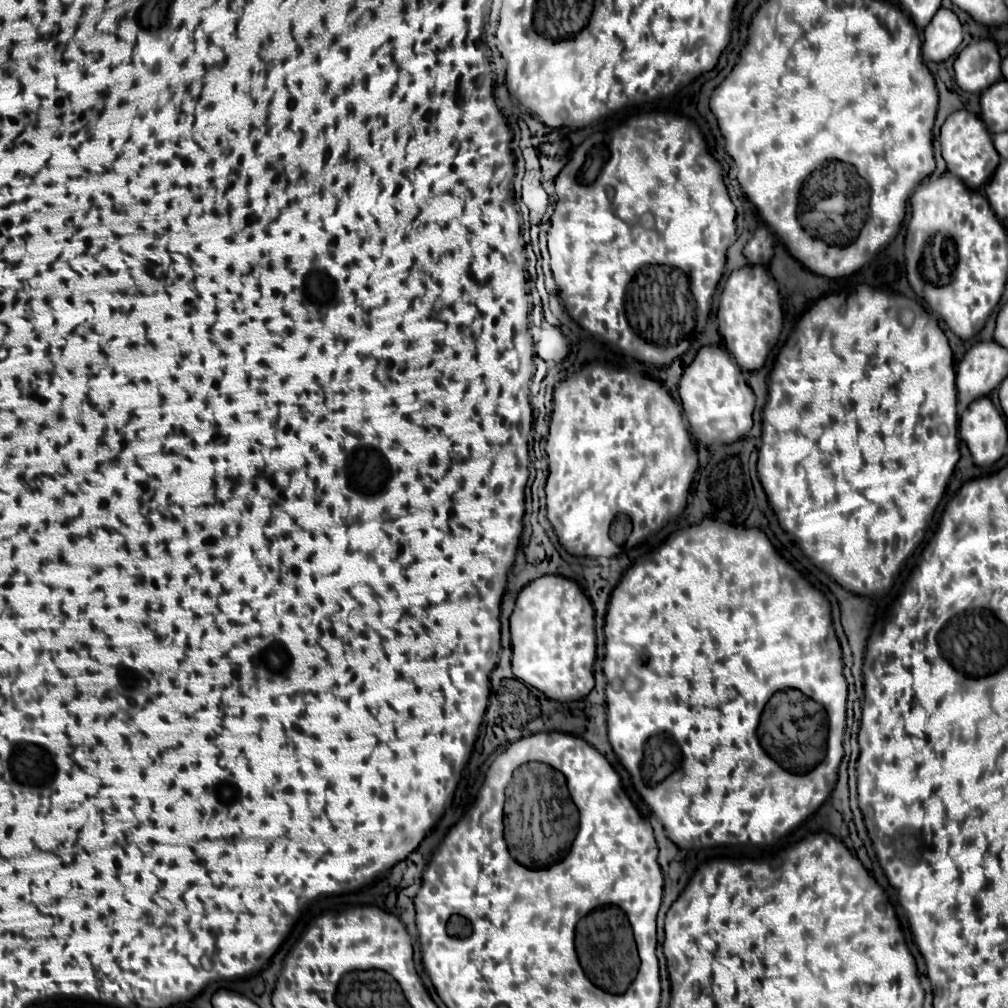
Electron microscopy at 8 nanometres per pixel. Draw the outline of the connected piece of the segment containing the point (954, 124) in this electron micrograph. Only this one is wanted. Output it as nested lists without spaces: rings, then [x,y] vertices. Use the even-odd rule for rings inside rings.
[[[959,109],[945,119],[939,141],[941,141],[943,159],[947,163],[947,169],[955,177],[959,177],[969,189],[979,189],[981,185],[985,185],[1001,161],[999,153],[993,147],[993,139],[985,123],[981,123],[981,119],[975,113],[965,111],[965,109]]]

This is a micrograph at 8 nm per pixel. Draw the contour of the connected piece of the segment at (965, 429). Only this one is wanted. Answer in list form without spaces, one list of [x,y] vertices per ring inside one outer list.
[[[989,397],[975,399],[959,417],[959,437],[981,467],[995,463],[1007,447],[1007,427]]]

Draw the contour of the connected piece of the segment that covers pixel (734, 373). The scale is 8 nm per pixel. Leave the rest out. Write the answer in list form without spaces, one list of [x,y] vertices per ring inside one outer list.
[[[703,345],[695,359],[685,367],[679,381],[679,395],[691,431],[703,445],[713,441],[733,443],[751,429],[751,413],[755,407],[755,393],[745,383],[741,367],[733,363],[733,355],[723,345]]]

